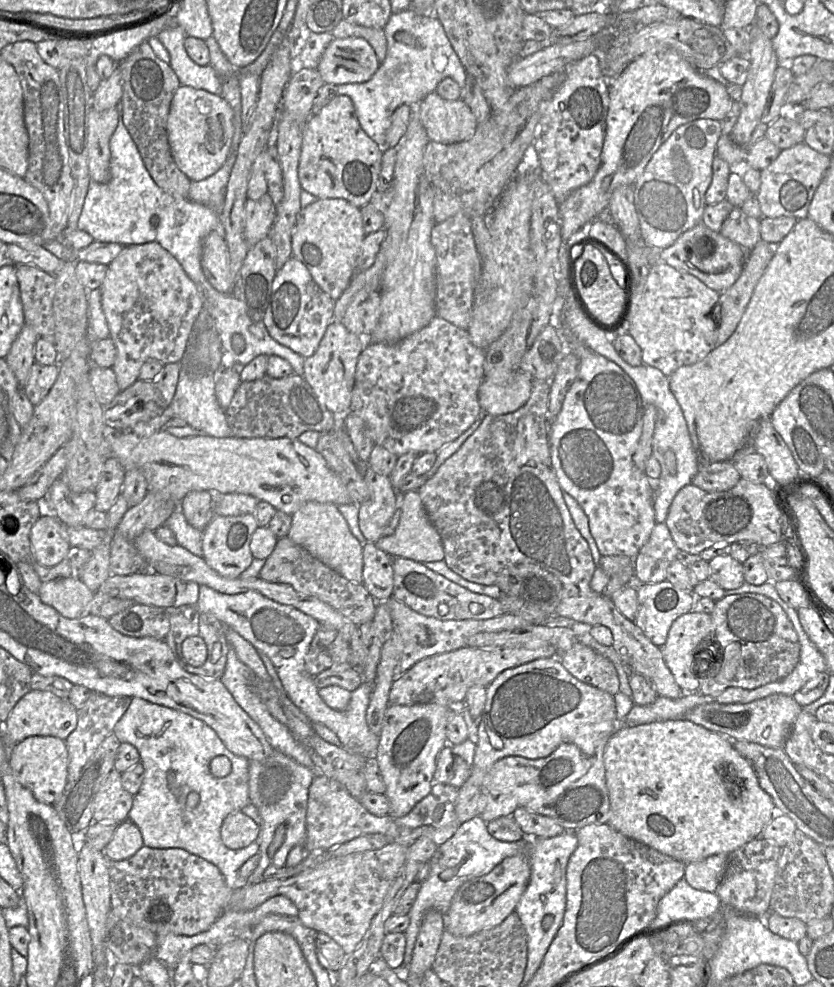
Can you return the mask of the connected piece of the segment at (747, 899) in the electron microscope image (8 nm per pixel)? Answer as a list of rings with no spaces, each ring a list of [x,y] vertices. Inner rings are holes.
[[[758,837],[730,853],[725,874],[715,891],[722,905],[740,914],[765,918],[771,912],[770,901],[781,850],[776,843]]]

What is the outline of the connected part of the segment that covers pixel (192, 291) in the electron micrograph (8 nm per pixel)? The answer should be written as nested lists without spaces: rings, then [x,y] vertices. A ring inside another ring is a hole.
[[[157,242],[124,246],[108,265],[100,290],[109,335],[116,347],[111,369],[120,391],[138,379],[142,364],[149,359],[162,364],[180,362],[203,301],[175,257]]]

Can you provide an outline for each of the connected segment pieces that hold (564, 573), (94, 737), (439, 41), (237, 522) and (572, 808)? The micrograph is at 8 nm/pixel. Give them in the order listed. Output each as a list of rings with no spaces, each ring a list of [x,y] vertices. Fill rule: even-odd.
[[[533,379],[527,402],[514,412],[484,415],[474,433],[446,459],[433,476],[417,489],[428,518],[438,531],[447,566],[462,578],[508,591],[514,584],[516,568],[536,565],[553,574],[562,585],[559,605],[554,616],[570,618],[591,626],[606,626],[612,633],[612,647],[634,673],[644,676],[658,696],[678,699],[683,693],[667,667],[660,647],[655,646],[634,623],[625,618],[612,599],[595,593],[590,582],[595,564],[587,541],[583,538],[563,498],[551,462],[549,446],[550,381]]]
[[[92,692],[82,707],[77,709],[77,726],[65,740],[68,750],[68,782],[77,778],[83,766],[88,762],[102,741],[113,732],[115,725],[131,704],[128,696],[107,696]]]
[[[412,9],[391,13],[382,29],[387,52],[377,71],[366,82],[336,85],[336,90],[337,95],[350,97],[361,128],[378,146],[384,148],[386,131],[397,107],[402,104],[416,107],[427,94],[436,91],[445,78],[457,82],[464,100],[467,73],[434,14],[420,15]]]
[[[253,514],[214,516],[202,533],[202,558],[219,575],[238,578],[253,560],[250,542],[257,527],[258,523]]]
[[[563,743],[545,758],[508,756],[498,760],[484,779],[488,802],[480,817],[490,822],[523,807],[553,818],[565,831],[575,831],[589,824],[607,824],[610,799],[604,766],[605,746],[599,744],[592,757],[583,755],[575,744]]]

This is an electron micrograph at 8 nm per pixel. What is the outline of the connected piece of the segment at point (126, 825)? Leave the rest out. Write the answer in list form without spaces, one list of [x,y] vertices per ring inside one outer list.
[[[126,820],[118,824],[111,840],[104,849],[104,854],[111,861],[122,861],[135,855],[144,846],[138,827]]]

